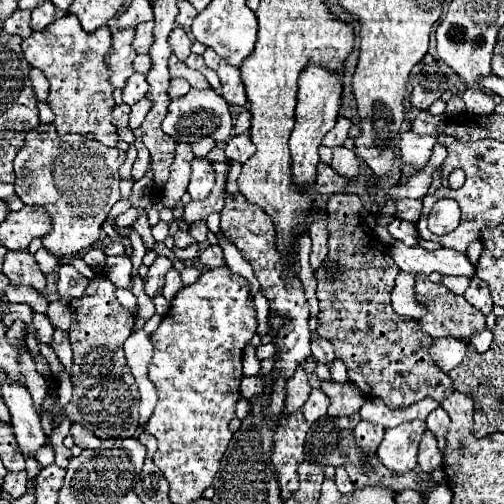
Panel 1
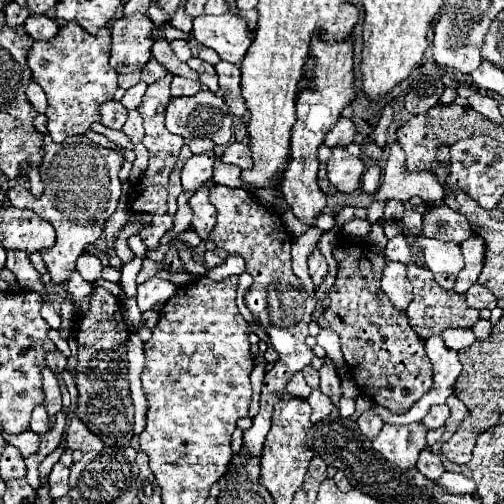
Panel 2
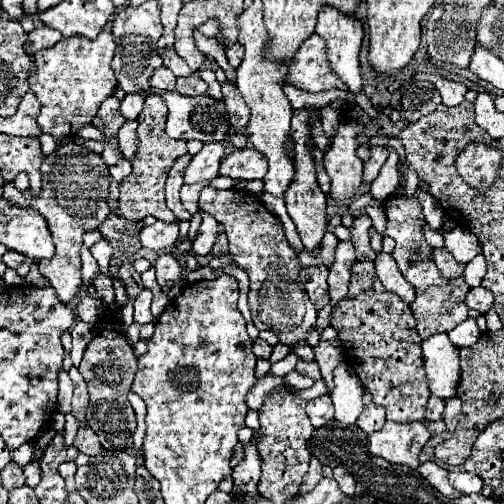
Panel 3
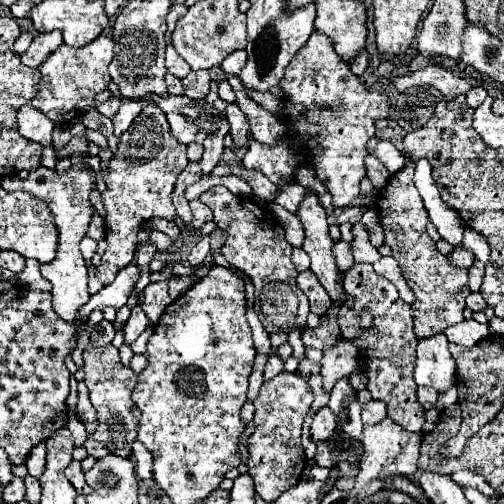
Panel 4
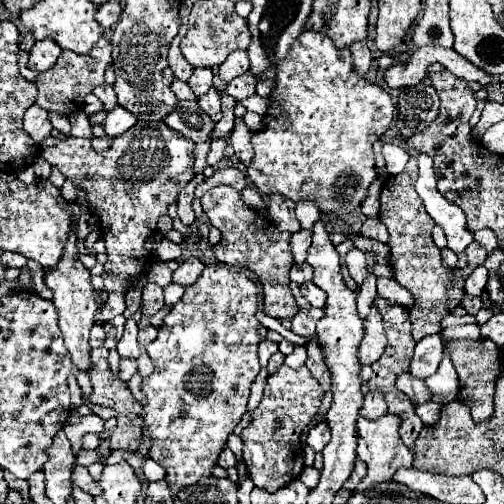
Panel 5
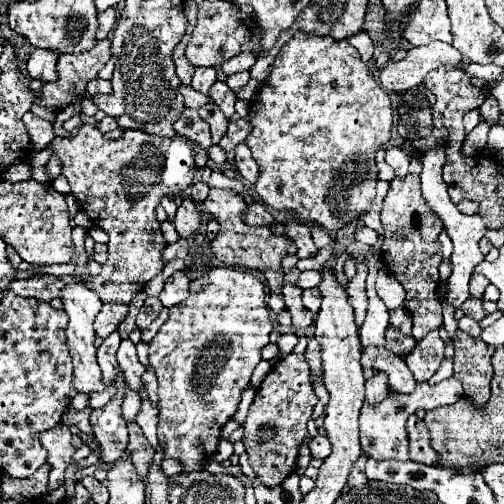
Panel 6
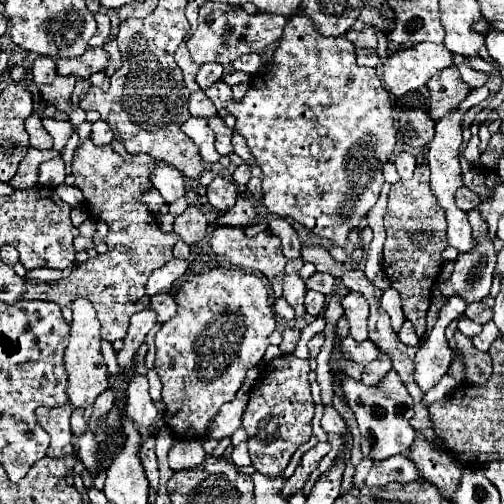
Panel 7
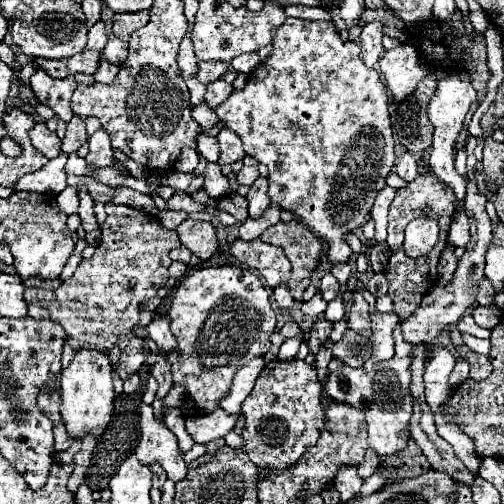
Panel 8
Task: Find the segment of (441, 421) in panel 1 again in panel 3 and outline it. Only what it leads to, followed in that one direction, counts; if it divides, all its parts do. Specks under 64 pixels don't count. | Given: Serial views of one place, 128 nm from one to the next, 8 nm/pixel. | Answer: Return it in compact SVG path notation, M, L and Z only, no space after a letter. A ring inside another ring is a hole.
M430 396L426 410L428 410L426 420L442 420L442 414L444 414L444 400L440 400L438 396Z

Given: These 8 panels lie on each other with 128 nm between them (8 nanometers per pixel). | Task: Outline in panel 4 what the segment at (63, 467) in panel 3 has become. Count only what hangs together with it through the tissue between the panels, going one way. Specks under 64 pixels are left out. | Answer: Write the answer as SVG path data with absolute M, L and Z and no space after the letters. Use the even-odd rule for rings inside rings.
M72 462L68 468L66 468L66 478L72 482L72 486L76 488L76 492L78 494L90 494L92 492L92 488L86 484L86 480L84 480L84 472L82 472L82 466L80 466L80 462Z

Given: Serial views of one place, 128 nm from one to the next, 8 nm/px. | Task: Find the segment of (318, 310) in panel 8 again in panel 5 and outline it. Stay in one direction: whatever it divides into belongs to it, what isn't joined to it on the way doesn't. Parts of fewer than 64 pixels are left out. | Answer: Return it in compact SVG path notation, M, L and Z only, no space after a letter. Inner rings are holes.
M308 282L308 284L302 284L302 296L308 300L310 306L314 308L324 308L326 304L326 296L324 296L324 290L320 290L316 284Z

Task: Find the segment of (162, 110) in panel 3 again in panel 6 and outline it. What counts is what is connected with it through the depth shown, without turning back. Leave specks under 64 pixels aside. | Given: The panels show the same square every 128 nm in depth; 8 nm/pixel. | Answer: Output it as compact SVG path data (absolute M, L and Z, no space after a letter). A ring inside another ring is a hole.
M240 118L240 120L236 120L236 122L230 122L230 126L228 126L228 132L226 132L226 136L220 140L220 148L222 150L234 150L240 142L244 142L246 140L246 136L248 136L248 132L250 132L250 122L248 120L244 120L244 118ZM84 124L72 140L54 138L52 146L54 156L62 160L62 174L68 178L80 208L110 236L108 260L98 276L40 276L14 280L10 290L24 298L50 302L50 298L58 298L58 292L66 284L82 282L98 292L102 304L128 306L144 284L164 268L162 252L166 248L166 240L160 232L160 222L156 220L154 210L164 194L180 194L192 184L192 150L200 146L182 136L160 140L158 136L134 130L126 130L120 140L110 142L96 126L90 124Z

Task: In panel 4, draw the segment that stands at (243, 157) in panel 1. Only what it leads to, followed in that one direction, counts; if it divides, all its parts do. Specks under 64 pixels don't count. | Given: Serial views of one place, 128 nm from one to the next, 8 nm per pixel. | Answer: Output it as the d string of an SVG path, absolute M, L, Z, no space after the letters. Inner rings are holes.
M216 166L212 170L212 176L222 177L226 174L234 174L234 176L240 176L242 180L246 180L250 186L252 186L253 196L258 196L259 198L266 200L266 202L274 202L276 198L276 184L272 184L262 172L256 172L256 170L246 170L242 166Z

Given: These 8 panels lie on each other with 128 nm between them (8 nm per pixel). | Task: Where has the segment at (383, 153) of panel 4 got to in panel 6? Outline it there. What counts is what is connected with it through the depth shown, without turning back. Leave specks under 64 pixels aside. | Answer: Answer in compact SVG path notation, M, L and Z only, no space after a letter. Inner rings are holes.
M386 148L386 162L394 168L396 176L406 176L406 172L408 172L408 154L402 148Z

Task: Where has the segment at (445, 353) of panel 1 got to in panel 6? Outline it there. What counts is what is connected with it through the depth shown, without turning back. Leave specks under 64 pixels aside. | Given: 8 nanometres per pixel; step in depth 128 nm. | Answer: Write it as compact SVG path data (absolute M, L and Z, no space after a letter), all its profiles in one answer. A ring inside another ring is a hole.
M438 328L428 332L428 336L424 336L416 344L416 348L406 356L406 364L412 370L416 382L430 380L440 368L442 360L444 360L444 342L440 338Z

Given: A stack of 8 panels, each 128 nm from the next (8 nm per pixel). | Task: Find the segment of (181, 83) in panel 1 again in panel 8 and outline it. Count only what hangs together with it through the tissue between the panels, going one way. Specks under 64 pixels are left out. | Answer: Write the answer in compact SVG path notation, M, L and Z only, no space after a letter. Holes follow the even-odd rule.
M200 60L198 62L198 80L202 84L208 84L208 82L222 78L226 72L228 72L228 64L224 64L220 60L208 60L208 62Z

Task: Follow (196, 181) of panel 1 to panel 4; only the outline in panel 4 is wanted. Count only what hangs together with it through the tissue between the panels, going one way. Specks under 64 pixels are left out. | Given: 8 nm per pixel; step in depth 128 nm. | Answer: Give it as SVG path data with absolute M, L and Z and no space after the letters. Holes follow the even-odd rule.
M226 118L222 120L222 126L216 130L216 134L212 134L212 138L204 140L204 158L202 158L202 174L208 176L212 172L212 168L218 164L222 152L224 152L224 136L228 134L228 122Z

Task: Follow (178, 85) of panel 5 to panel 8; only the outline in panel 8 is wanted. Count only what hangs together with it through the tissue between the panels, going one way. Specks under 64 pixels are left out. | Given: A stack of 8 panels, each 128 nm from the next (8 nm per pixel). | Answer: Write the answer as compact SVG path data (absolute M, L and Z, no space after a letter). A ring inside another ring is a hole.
M200 104L200 106L192 108L192 118L200 124L202 130L210 130L218 124L218 116L214 114L214 110L208 104Z

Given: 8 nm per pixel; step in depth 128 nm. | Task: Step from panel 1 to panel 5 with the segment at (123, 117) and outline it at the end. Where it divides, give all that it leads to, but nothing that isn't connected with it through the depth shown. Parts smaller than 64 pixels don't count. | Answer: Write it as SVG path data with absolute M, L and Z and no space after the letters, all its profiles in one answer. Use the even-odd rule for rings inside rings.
M102 84L100 88L94 88L92 92L102 100L104 110L112 110L112 108L116 108L116 92L114 92L114 86Z

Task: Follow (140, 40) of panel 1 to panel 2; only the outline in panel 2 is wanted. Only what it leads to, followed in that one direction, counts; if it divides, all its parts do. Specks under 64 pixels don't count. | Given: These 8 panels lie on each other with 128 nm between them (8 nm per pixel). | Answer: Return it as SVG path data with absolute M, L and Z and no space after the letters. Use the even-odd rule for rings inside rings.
M164 26L164 28L154 28L154 40L158 40L160 36L164 36L166 40L174 40L174 38L184 38L184 40L190 40L192 36L190 34L186 34L186 32L182 32L182 30L178 30L178 28L174 28L174 26Z

